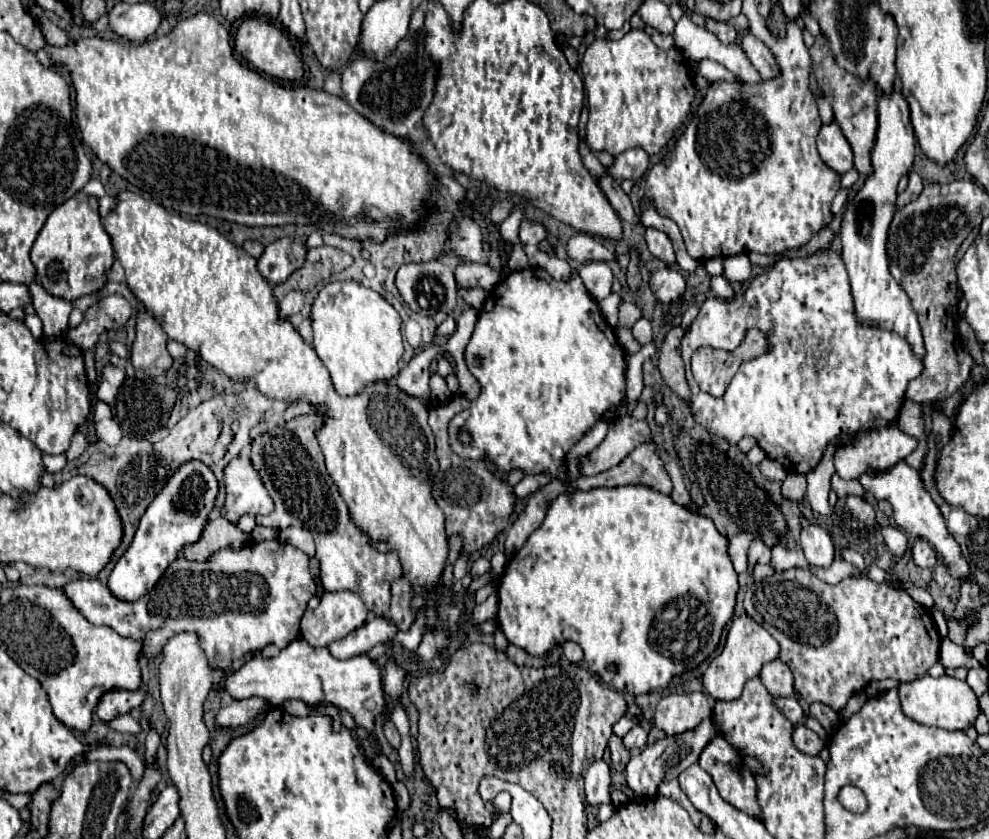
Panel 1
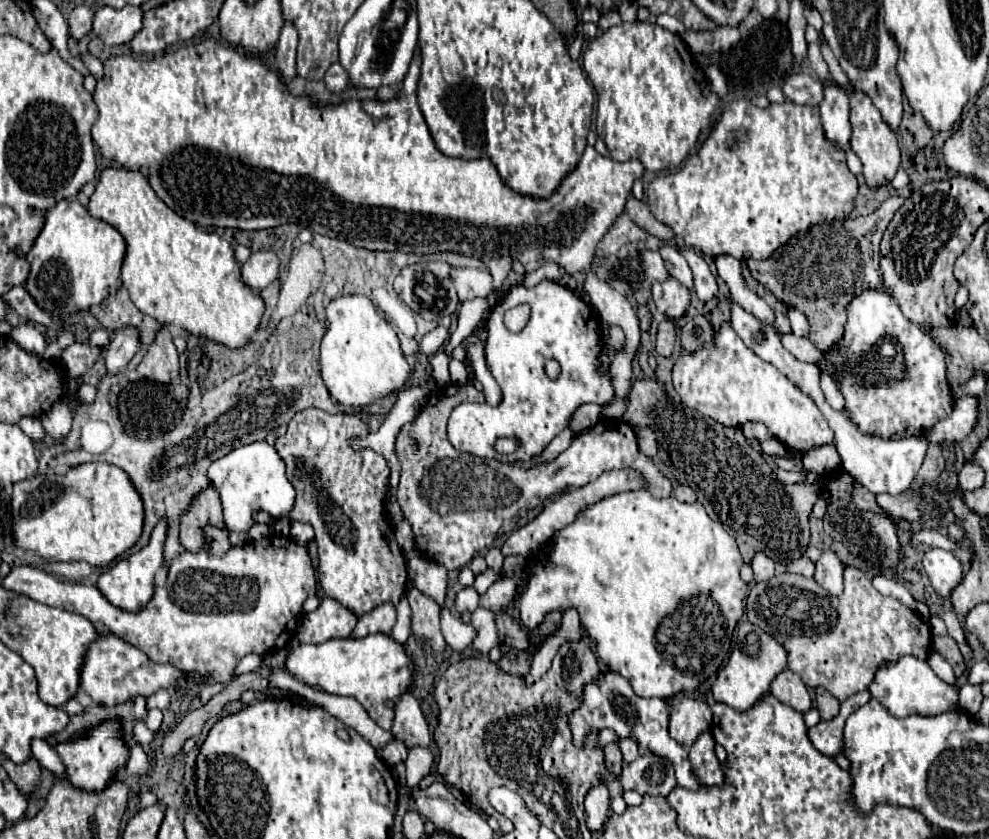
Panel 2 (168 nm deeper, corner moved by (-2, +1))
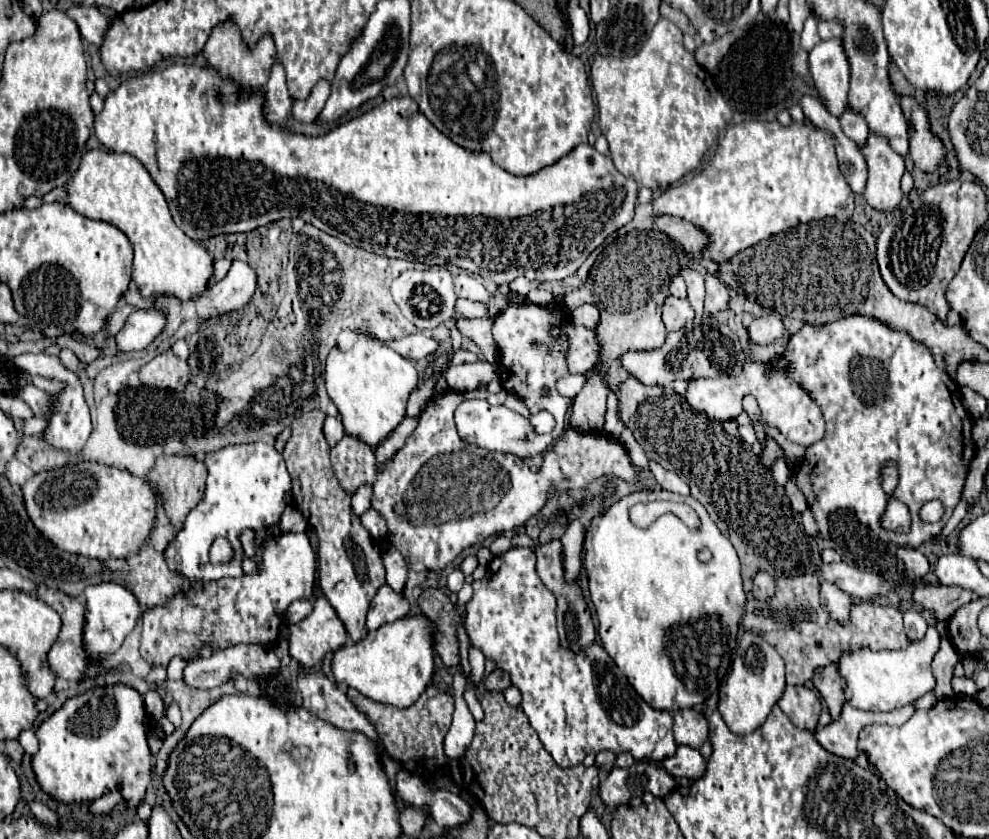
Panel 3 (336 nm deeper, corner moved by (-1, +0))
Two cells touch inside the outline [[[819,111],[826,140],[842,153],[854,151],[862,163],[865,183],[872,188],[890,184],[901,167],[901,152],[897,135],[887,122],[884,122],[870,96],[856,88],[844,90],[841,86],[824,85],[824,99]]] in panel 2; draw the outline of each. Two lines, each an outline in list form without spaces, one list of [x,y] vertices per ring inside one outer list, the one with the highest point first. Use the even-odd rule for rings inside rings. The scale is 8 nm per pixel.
[[[824,85],[824,99],[819,111],[826,140],[842,153],[851,151],[850,105],[843,87]]]
[[[852,88],[844,90],[849,98],[851,122],[851,151],[854,151],[860,163],[865,183],[872,188],[878,185],[890,184],[899,167],[901,167],[901,152],[894,130],[884,122],[882,115],[872,103],[870,96],[863,94],[862,90]]]

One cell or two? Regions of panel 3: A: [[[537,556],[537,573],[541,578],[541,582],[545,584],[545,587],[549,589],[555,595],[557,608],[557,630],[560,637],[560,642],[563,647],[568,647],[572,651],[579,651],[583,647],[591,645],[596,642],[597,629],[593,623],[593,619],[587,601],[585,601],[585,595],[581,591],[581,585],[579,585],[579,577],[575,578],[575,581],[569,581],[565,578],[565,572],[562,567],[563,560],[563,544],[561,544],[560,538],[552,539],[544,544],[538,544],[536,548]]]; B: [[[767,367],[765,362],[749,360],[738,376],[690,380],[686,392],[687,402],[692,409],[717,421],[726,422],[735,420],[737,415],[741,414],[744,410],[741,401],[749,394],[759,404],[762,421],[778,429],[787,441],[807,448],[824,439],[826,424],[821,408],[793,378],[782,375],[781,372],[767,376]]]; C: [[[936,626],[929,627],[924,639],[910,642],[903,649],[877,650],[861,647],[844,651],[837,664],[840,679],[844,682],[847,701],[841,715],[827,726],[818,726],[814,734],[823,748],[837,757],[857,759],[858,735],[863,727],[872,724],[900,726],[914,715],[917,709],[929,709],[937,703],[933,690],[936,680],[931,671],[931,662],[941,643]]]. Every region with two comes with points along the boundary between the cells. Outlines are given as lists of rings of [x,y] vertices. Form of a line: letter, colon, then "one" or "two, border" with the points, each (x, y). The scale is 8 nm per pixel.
A: one
B: one
C: two, border (931, 692), (922, 694), (905, 706), (886, 711), (864, 710), (853, 706), (847, 700)

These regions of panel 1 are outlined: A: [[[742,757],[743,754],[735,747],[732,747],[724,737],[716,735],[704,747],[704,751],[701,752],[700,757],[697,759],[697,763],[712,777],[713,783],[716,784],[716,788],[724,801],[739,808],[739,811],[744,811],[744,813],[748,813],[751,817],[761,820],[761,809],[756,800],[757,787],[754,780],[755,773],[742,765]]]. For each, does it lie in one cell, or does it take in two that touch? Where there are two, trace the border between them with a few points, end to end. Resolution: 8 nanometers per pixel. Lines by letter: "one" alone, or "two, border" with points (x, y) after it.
A: one

